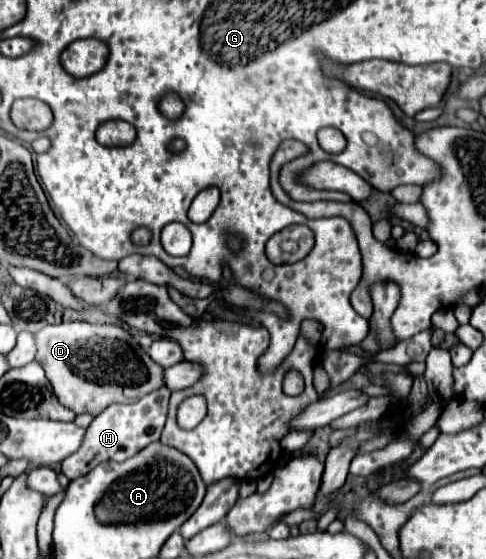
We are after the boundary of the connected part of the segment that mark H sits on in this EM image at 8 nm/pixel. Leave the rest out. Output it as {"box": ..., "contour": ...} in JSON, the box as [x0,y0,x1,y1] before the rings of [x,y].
{"box":[61,389,171,481],"contour":[[[159,389],[153,391],[145,397],[141,397],[135,403],[125,403],[125,405],[111,405],[107,407],[101,415],[97,415],[91,425],[87,427],[87,433],[83,435],[83,445],[65,457],[61,461],[61,473],[67,475],[71,481],[77,477],[87,475],[93,467],[97,467],[103,461],[125,461],[139,453],[143,447],[147,447],[153,441],[159,441],[161,429],[167,419],[167,403],[169,403],[171,391]]]}

